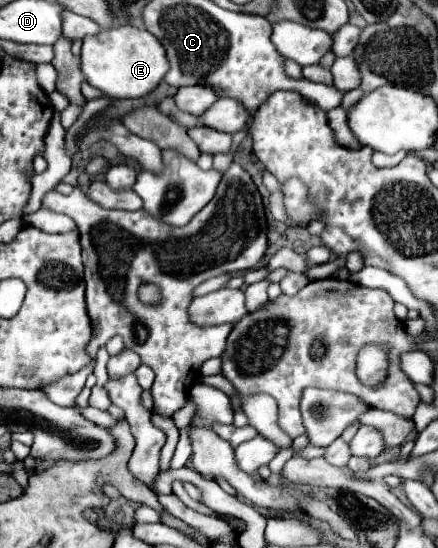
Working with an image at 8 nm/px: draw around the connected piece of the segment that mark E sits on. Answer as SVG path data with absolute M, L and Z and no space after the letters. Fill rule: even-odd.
M119 25L83 39L81 71L85 79L107 97L137 99L151 93L163 81L169 71L169 61L161 41L157 41L147 29Z

